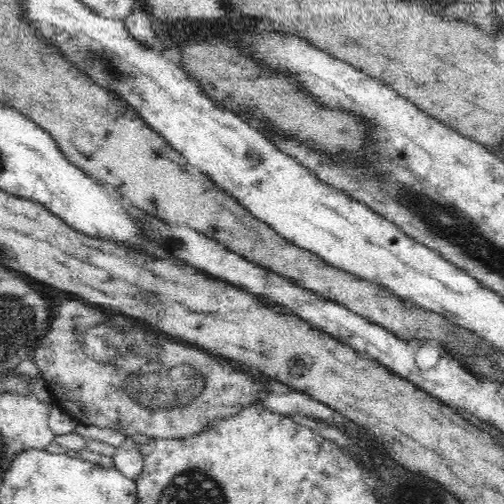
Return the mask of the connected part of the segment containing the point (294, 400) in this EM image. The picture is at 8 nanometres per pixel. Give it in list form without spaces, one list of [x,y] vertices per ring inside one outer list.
[[[270,390],[260,398],[264,408],[277,414],[286,416],[298,414],[308,418],[318,419],[326,424],[334,425],[348,422],[346,417],[342,417],[332,411],[328,405],[310,397],[310,395],[292,390],[291,393],[278,394]]]

